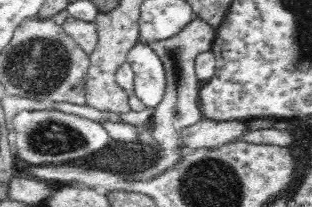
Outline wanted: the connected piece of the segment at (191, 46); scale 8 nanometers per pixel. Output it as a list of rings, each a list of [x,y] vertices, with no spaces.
[[[195,18],[183,31],[177,33],[169,39],[157,39],[157,41],[149,41],[150,47],[157,53],[157,56],[164,64],[166,73],[166,90],[161,103],[151,112],[150,131],[157,145],[155,150],[155,162],[147,168],[147,171],[139,173],[139,175],[123,175],[123,180],[131,180],[131,182],[145,181],[153,179],[155,176],[161,175],[164,171],[172,168],[182,157],[189,153],[191,149],[186,147],[184,138],[180,133],[186,127],[203,120],[203,114],[198,99],[198,91],[200,89],[200,79],[196,76],[195,61],[196,56],[203,51],[212,49],[212,45],[216,36],[217,29],[207,24],[205,20]]]

